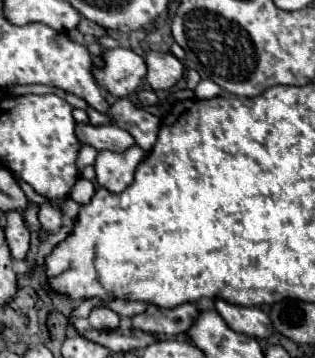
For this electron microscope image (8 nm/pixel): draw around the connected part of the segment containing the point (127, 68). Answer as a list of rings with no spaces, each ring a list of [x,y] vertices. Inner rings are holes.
[[[125,47],[105,49],[99,59],[103,65],[93,63],[91,75],[103,91],[115,97],[129,97],[139,87],[147,71],[143,57]]]

